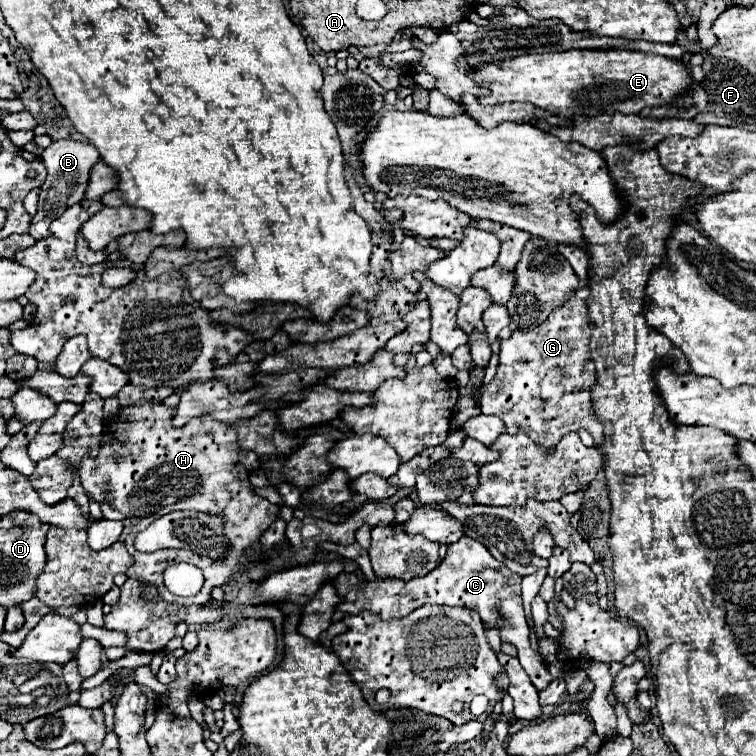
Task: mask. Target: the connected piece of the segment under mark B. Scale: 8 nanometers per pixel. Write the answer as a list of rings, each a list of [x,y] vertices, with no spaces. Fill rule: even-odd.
[[[56,140],[42,152],[40,158],[48,170],[48,176],[46,176],[46,182],[42,184],[38,212],[32,216],[32,222],[30,222],[30,234],[36,240],[48,236],[50,222],[54,218],[58,218],[68,206],[82,202],[90,168],[98,162],[100,154],[92,144],[82,144],[82,142],[72,142],[72,140]]]

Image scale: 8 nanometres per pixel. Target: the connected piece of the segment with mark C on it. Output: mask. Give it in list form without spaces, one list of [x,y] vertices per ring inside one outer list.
[[[462,536],[456,544],[448,546],[444,560],[428,576],[404,582],[404,580],[360,580],[354,572],[340,572],[332,584],[336,588],[336,594],[340,596],[340,604],[336,608],[350,614],[370,610],[370,612],[380,612],[384,620],[392,620],[392,618],[404,618],[412,610],[424,604],[464,606],[464,608],[478,610],[482,624],[486,628],[498,628],[502,634],[502,640],[514,642],[514,646],[518,648],[520,664],[524,666],[532,684],[538,690],[542,690],[550,684],[552,678],[546,670],[542,656],[534,652],[528,642],[530,630],[522,612],[520,580],[522,578],[514,574],[508,566],[498,562],[484,544],[480,544],[474,538]]]

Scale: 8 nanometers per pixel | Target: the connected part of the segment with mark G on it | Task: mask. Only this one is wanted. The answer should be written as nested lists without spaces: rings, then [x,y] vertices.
[[[582,286],[568,304],[556,308],[542,324],[532,328],[530,332],[514,330],[510,338],[500,340],[500,364],[498,372],[492,378],[492,384],[482,386],[482,412],[498,416],[510,434],[524,428],[524,432],[540,446],[552,448],[560,442],[560,438],[568,432],[578,432],[580,428],[586,428],[596,446],[602,444],[602,432],[604,426],[598,424],[592,406],[590,406],[590,392],[596,384],[596,370],[590,360],[590,320],[588,320],[588,306],[586,296],[590,294],[588,286]]]

